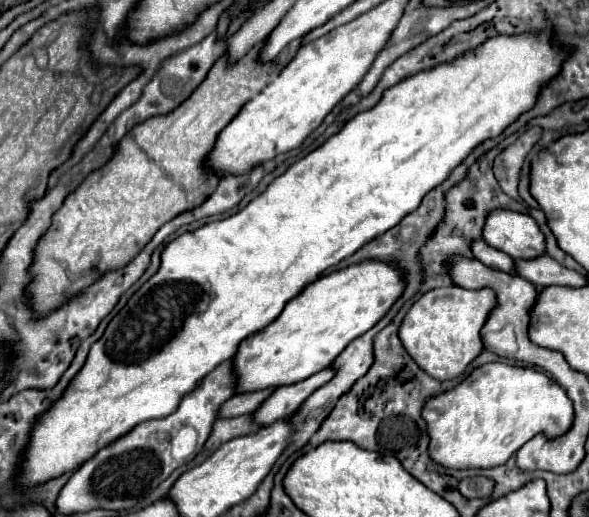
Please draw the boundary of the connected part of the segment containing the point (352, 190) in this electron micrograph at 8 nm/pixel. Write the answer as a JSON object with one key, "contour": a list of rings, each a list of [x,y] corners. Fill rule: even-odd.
{"contour":[[[544,27],[542,33],[538,33],[538,37],[530,37],[530,33],[522,33],[522,37],[492,37],[490,41],[486,41],[486,45],[478,45],[478,49],[472,49],[470,53],[462,53],[462,57],[456,57],[454,61],[446,61],[446,65],[436,65],[434,69],[426,69],[422,73],[416,73],[414,77],[406,77],[406,81],[400,81],[398,85],[390,87],[374,109],[358,113],[342,127],[340,133],[332,135],[322,147],[308,153],[304,159],[296,161],[294,165],[290,165],[286,173],[276,177],[266,187],[266,191],[260,193],[256,199],[252,199],[242,211],[238,211],[236,215],[230,215],[222,221],[206,223],[196,231],[188,231],[188,233],[176,237],[170,245],[166,245],[158,273],[152,279],[148,279],[130,297],[126,307],[108,323],[104,335],[92,345],[86,365],[74,377],[74,381],[68,385],[66,395],[62,395],[62,399],[58,399],[58,405],[52,405],[52,409],[46,415],[42,415],[42,419],[34,425],[30,447],[26,449],[26,465],[22,465],[20,483],[24,487],[38,485],[52,477],[68,473],[74,467],[88,461],[96,451],[110,445],[114,439],[122,437],[124,433],[128,433],[138,423],[150,421],[150,419],[162,419],[162,417],[168,417],[170,413],[174,413],[174,409],[178,409],[178,401],[182,401],[182,397],[186,393],[190,393],[190,389],[198,389],[198,383],[202,381],[202,377],[206,377],[206,373],[212,373],[214,367],[218,367],[222,361],[232,359],[236,355],[242,339],[246,339],[246,337],[262,331],[266,325],[270,325],[282,313],[286,303],[292,301],[294,297],[298,297],[304,291],[304,287],[310,285],[312,281],[316,281],[318,275],[322,275],[326,269],[338,265],[342,259],[350,257],[362,245],[366,245],[374,237],[386,233],[386,229],[392,229],[394,225],[398,225],[398,221],[402,221],[402,217],[406,217],[408,213],[418,209],[422,197],[428,191],[432,191],[434,187],[438,187],[442,181],[446,181],[446,177],[450,177],[450,173],[480,143],[502,135],[508,125],[512,125],[522,113],[526,113],[526,109],[532,109],[534,101],[538,101],[538,89],[542,89],[542,85],[548,85],[550,81],[554,81],[554,77],[562,69],[562,61],[566,57],[570,57],[570,53],[572,53],[572,49],[566,49],[566,45],[554,45],[554,33],[550,33],[550,29]]]}

